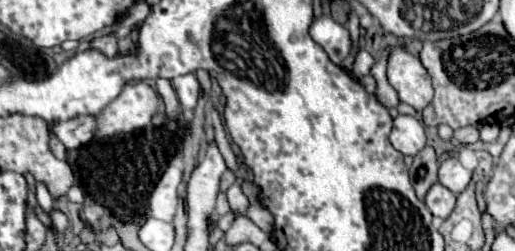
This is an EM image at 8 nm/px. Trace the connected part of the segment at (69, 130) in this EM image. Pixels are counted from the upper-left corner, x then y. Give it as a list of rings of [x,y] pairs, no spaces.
[[[81,115],[77,119],[55,123],[55,127],[51,131],[59,137],[59,141],[67,149],[77,149],[91,141],[91,137],[95,135],[95,129],[97,129],[95,115]]]

